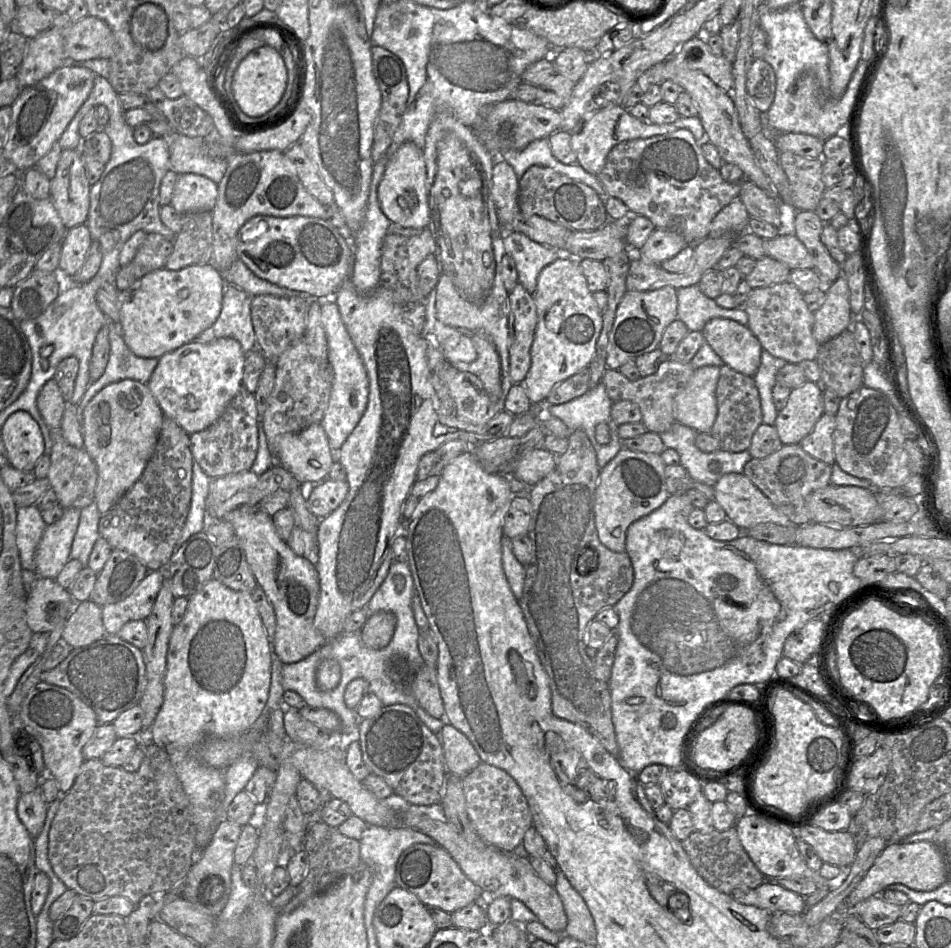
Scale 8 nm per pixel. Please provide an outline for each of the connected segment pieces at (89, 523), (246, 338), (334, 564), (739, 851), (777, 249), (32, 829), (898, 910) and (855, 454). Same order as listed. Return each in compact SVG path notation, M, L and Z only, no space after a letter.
M93 501L81 509L78 528L72 543L70 558L77 559L83 567L88 566L88 559L96 540L100 537L98 525L101 514Z
M225 283L219 317L194 341L208 343L223 337L233 338L240 343L245 354L257 347L251 320L252 297L246 291Z
M349 278L339 287L333 298L338 305L342 321L367 371L369 379L369 397L367 408L357 426L345 440L340 450L334 452L335 460L339 461L345 468L347 483L349 485L348 494L336 510L334 510L325 518L320 519L317 531L319 558L317 563L315 564L315 568L318 573L320 591L317 610L314 617L314 625L317 630L324 636L326 642L329 642L340 636L343 633L343 625L348 616L352 612L364 608L367 605L374 593L384 581L391 564L394 562L392 543L394 538L397 536L398 524L402 520L402 506L409 496L412 486L417 481L417 469L420 458L428 452L435 452L442 444L452 440L461 440L467 443L469 446L477 446L479 444L507 436L509 428L515 417L514 415L506 411L502 411L491 420L489 420L486 424L475 425L457 416L445 415L441 410L439 399L431 382L427 357L427 340L422 337L421 334L414 333L411 327L404 322L401 313L402 305L397 303L393 299L391 293L388 292L388 290L379 287L370 294L362 294L355 289L351 278Z
M735 826L710 833L693 831L681 844L696 872L707 884L725 894L731 895L734 889L748 891L766 879L742 847Z
M779 234L764 242L765 257L771 257L789 269L814 269L814 260L804 244L795 236Z
M38 785L33 791L20 794L17 801L17 816L29 834L36 838L41 832L46 816L47 803Z
M872 896L851 912L857 914L864 924L875 931L898 921L902 913L902 906L888 903L880 896Z
M860 387L840 401L833 433L835 461L846 473L872 482L880 490L895 490L912 475L898 413L881 391Z

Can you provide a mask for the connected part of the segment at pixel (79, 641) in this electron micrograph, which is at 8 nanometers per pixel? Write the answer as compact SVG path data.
M86 600L76 603L73 614L66 622L62 639L71 647L78 648L99 640L105 634L101 606Z

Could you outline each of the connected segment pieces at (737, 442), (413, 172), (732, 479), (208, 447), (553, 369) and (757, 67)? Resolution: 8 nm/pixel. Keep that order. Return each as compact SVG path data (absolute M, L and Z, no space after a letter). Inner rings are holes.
M725 364L722 365L716 387L716 401L717 416L710 434L719 441L724 451L748 450L756 429L762 423L760 397L753 377L741 374Z
M405 142L389 159L377 189L381 210L392 223L404 228L429 227L430 207L426 179L423 149L413 142Z
M726 473L713 486L714 501L742 531L762 523L786 524L785 516L743 473Z
M241 385L218 420L207 429L191 434L190 442L194 461L210 479L250 470L258 450L257 406L254 394Z
M561 255L543 268L533 297L537 327L531 346L531 367L523 381L532 404L545 401L559 383L590 366L603 326L602 312L588 288L578 259Z
M754 59L747 72L746 90L761 113L766 113L773 103L775 87L773 68L763 59Z

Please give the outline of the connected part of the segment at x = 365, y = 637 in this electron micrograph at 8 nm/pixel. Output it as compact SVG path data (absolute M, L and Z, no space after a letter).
M383 611L369 614L360 630L363 643L371 649L382 649L390 642L396 627L393 613Z

